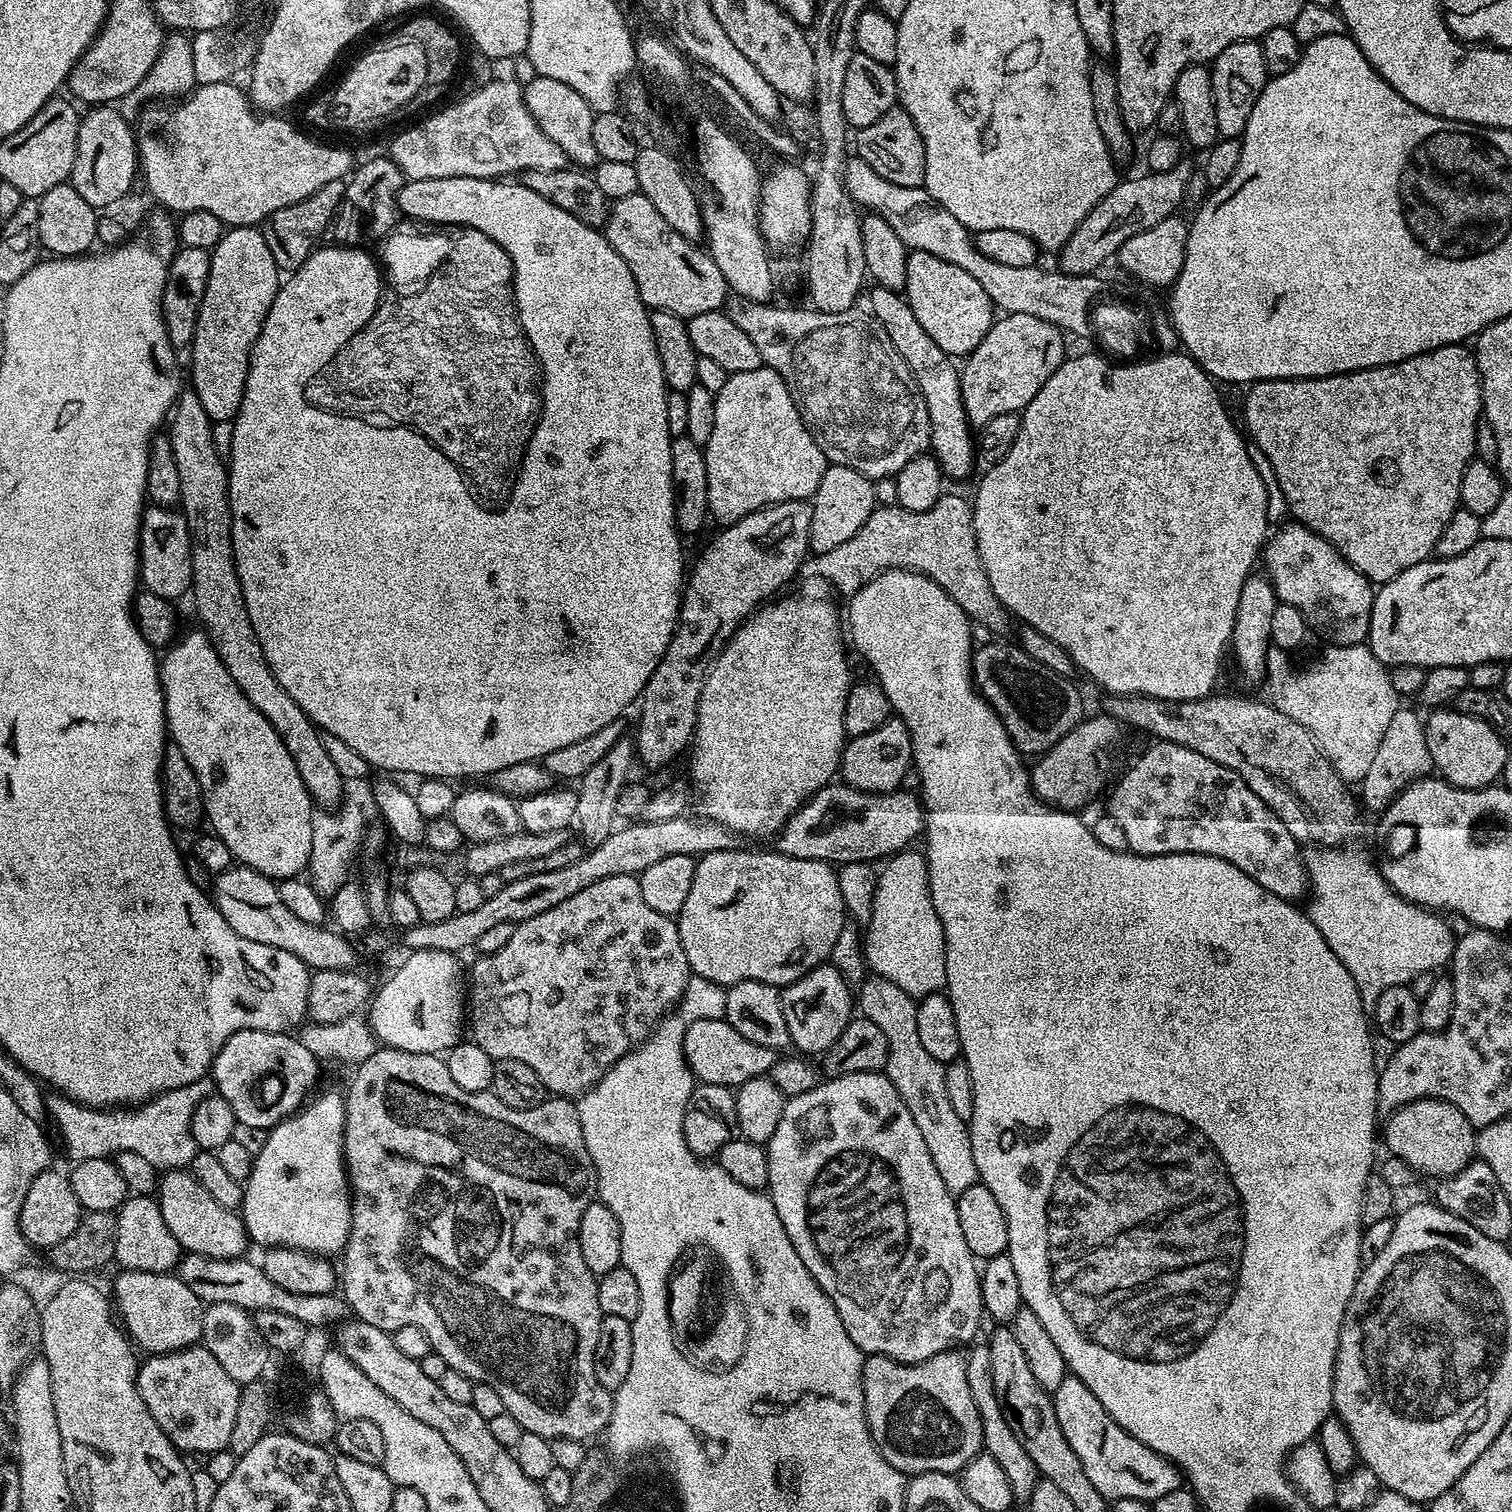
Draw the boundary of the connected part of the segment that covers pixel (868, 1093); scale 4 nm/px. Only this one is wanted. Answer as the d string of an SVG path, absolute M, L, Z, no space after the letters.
M855 1072L845 1076L833 1076L825 1079L814 1090L806 1090L806 1094L787 1097L782 1119L778 1121L778 1130L768 1140L768 1187L766 1189L774 1202L774 1210L778 1210L778 1218L782 1218L782 1226L786 1226L786 1234L790 1242L794 1242L794 1250L798 1250L798 1258L806 1262L806 1270L822 1286L822 1290L834 1302L838 1310L838 1318L842 1318L842 1326L846 1326L846 1334L850 1334L850 1342L858 1346L868 1356L885 1356L897 1360L899 1364L917 1364L926 1362L926 1358L934 1358L934 1354L951 1352L957 1347L959 1340L977 1339L976 1331L980 1328L980 1319L985 1319L982 1290L980 1289L980 1273L978 1261L972 1255L970 1246L966 1246L966 1238L962 1235L962 1225L958 1222L956 1196L946 1190L946 1182L938 1174L938 1166L934 1166L934 1158L930 1158L930 1150L918 1131L918 1122L914 1122L914 1114L906 1110L906 1102L894 1090L884 1072Z

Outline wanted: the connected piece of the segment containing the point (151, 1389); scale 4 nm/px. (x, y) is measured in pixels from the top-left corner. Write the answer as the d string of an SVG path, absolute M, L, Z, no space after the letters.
M203 1346L183 1348L177 1352L152 1354L148 1361L139 1365L136 1373L136 1389L142 1394L142 1402L146 1402L146 1410L158 1422L158 1426L170 1438L170 1442L181 1454L188 1452L204 1452L211 1454L227 1449L230 1442L230 1430L234 1430L234 1418L238 1414L238 1398L241 1385L236 1383L222 1365L218 1358L210 1354L210 1350Z

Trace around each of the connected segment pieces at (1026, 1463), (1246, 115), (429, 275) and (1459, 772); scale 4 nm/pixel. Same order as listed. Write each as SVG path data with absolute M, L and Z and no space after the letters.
M980 1342L975 1346L977 1348L967 1349L966 1352L966 1382L970 1382L970 1394L974 1398L974 1406L978 1406L978 1414L982 1418L982 1438L984 1439L983 1451L990 1454L990 1458L994 1458L994 1462L998 1462L998 1466L1002 1466L1002 1471L1006 1474L1006 1482L1010 1482L1010 1490L1012 1491L1013 1501L1027 1502L1034 1494L1034 1486L1041 1480L1038 1466L1026 1452L1025 1446L1015 1436L1014 1430L1010 1426L1010 1422L1003 1414L1000 1408L999 1400L994 1390L994 1382L991 1381L990 1354L988 1353L987 1343Z
M1243 40L1226 46L1226 50L1222 50L1222 54L1218 54L1216 59L1211 61L1210 71L1214 90L1214 114L1218 117L1221 137L1243 137L1246 122L1250 122L1250 110L1254 110L1258 94L1262 94L1270 79L1259 43Z
M424 222L419 225L420 233L417 234L412 228L393 227L390 234L385 235L379 241L380 256L379 263L382 265L382 276L386 282L396 282L396 296L420 296L424 288L436 288L436 276L440 276L440 268L448 264L448 260L456 260L456 244L452 244L452 232L460 232L460 224L456 225L434 225L431 222Z
M1448 706L1429 711L1427 715L1423 721L1426 748L1432 759L1432 768L1440 771L1437 772L1439 779L1456 788L1469 790L1495 785L1501 779L1506 758L1510 755L1504 737L1482 722L1482 718L1470 718L1470 714L1462 714Z

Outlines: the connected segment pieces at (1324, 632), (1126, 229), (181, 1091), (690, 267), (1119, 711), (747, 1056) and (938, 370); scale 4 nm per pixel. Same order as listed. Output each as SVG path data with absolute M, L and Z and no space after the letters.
M1299 522L1281 523L1262 549L1262 568L1274 586L1277 601L1294 606L1306 618L1309 629L1329 645L1346 647L1367 641L1374 585L1314 530Z
M1181 162L1174 170L1148 172L1144 176L1136 176L1133 180L1121 179L1098 206L1082 218L1082 222L1070 234L1063 248L1059 249L1059 271L1071 276L1090 276L1099 273L1100 267L1108 259L1119 253L1122 242L1134 238L1134 234L1142 234L1142 230L1150 230L1150 226L1158 226L1166 218L1177 215L1181 211L1180 203L1188 192L1188 183L1192 180L1192 168L1188 162Z
M211 1075L198 1078L186 1086L154 1096L135 1110L128 1106L89 1108L71 1100L62 1092L53 1091L47 1097L47 1115L60 1127L64 1135L64 1152L69 1161L79 1162L90 1158L109 1159L118 1152L138 1154L157 1170L184 1170L191 1165L198 1151L194 1134L190 1134L190 1118L202 1098L213 1095Z
M635 192L630 194L630 198L615 201L608 209L608 220L602 231L610 246L618 250L622 262L630 266L630 274L634 274L634 282L638 282L638 294L650 310L669 312L687 318L694 314L718 312L725 307L730 289L726 278L722 278L722 270L718 270L714 258L709 256L699 243L686 239L681 232L674 230L674 226L670 226L670 222L666 222L662 214L658 214L658 209L650 203L650 198Z
M1111 694L1105 695L1104 700L1104 708L1102 708L1103 715L1109 716L1110 718L1114 718L1121 726L1127 726L1128 724L1132 728L1137 728L1140 732L1149 732L1152 735L1152 738L1155 738L1157 741L1169 740L1170 742L1174 742L1178 746L1186 746L1186 750L1194 750L1194 754L1202 754L1202 758L1210 758L1210 762L1218 762L1218 766L1226 766L1230 770L1234 770L1234 774L1238 774L1242 778L1242 782L1246 782L1246 786L1250 786L1250 790L1254 790L1254 794L1258 794L1258 798L1262 798L1262 802L1266 802L1266 806L1270 806L1270 810L1277 816L1278 819L1282 822L1282 826L1286 826L1286 830L1290 830L1290 834L1297 842L1304 846L1319 846L1321 848L1339 848L1341 846L1347 845L1349 843L1348 840L1352 835L1356 832L1356 806L1358 808L1358 800L1354 795L1352 797L1353 790L1347 783L1344 782L1343 778L1339 776L1335 772L1334 766L1331 765L1331 762L1327 760L1323 756L1322 750L1318 747L1315 742L1315 738L1311 736L1310 733L1307 732L1306 727L1300 726L1298 722L1294 722L1293 718L1288 718L1286 714L1282 714L1281 710L1275 708L1275 706L1269 702L1267 699L1264 700L1251 700L1248 696L1220 696L1221 694L1213 694L1210 696L1203 696L1200 700L1163 700L1162 698L1150 698L1149 696L1113 696Z
M725 1019L695 1020L684 1035L684 1060L693 1077L702 1084L726 1086L735 1090L741 1084L750 1082L750 1078L767 1076L777 1058L777 1049L758 1046L750 1042L750 1038L742 1038L742 1034L738 1034L738 1030L734 1030L734 1026L730 1026Z
M879 286L873 287L873 292L868 296L867 307L872 316L890 334L890 342L894 342L894 350L902 354L906 366L916 379L920 387L922 398L926 402L926 410L930 414L932 427L931 451L940 462L940 470L945 477L960 480L972 472L972 459L978 456L974 447L974 429L969 424L962 406L962 392L960 390L960 373L953 357L945 354L942 346L922 330L918 318L914 318L914 310L910 310L907 299L894 290L886 290Z

